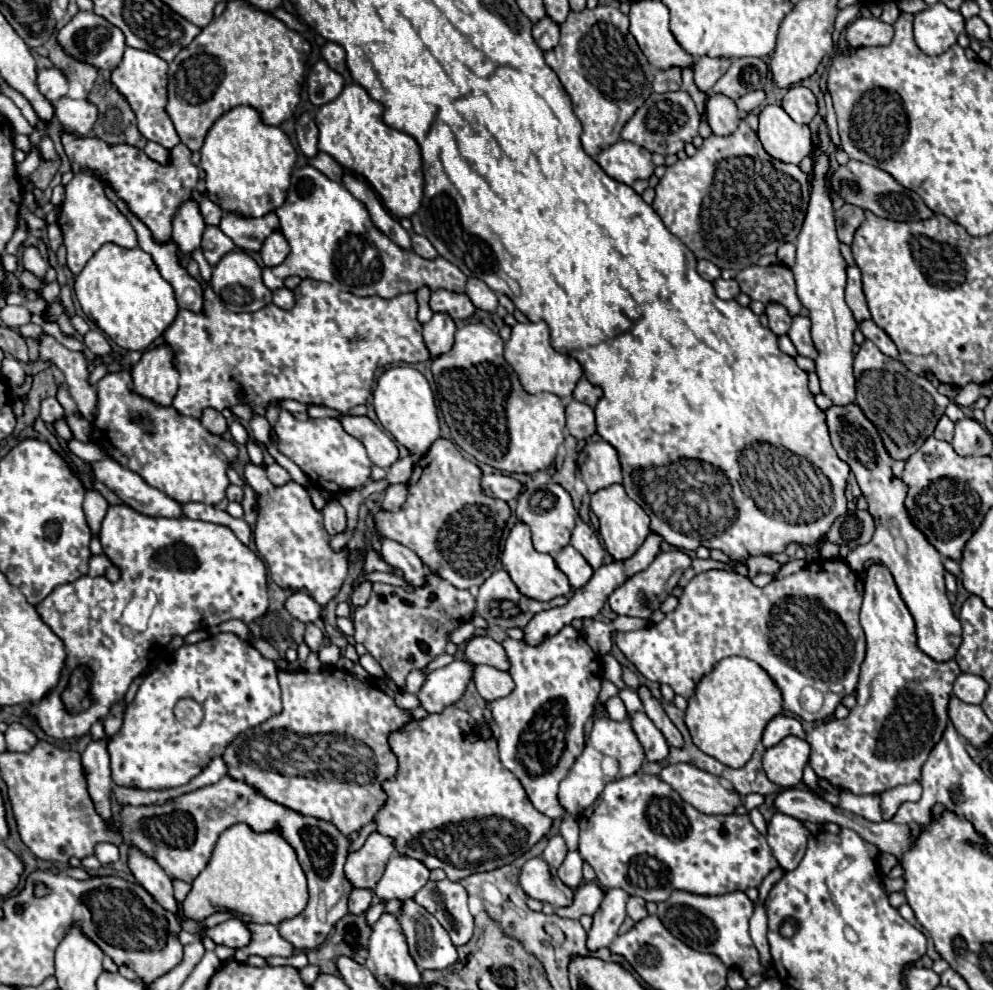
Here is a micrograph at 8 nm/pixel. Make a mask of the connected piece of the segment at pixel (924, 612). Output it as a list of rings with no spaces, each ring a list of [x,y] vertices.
[[[856,402],[846,404],[846,406],[830,406],[826,410],[826,424],[828,424],[830,438],[832,438],[832,446],[838,452],[840,460],[844,460],[850,466],[852,474],[856,476],[862,496],[868,502],[868,512],[876,524],[876,532],[872,540],[864,546],[856,546],[846,556],[846,562],[858,574],[862,572],[862,566],[868,560],[874,560],[886,566],[892,572],[896,586],[902,594],[902,600],[906,602],[916,622],[916,636],[918,636],[920,650],[938,662],[954,658],[962,640],[962,628],[960,628],[958,618],[954,618],[950,600],[946,596],[942,558],[940,558],[940,552],[928,542],[928,538],[914,526],[904,506],[908,488],[902,482],[902,478],[894,476],[892,472],[894,460],[888,454],[878,434],[878,428],[866,418],[866,414]]]

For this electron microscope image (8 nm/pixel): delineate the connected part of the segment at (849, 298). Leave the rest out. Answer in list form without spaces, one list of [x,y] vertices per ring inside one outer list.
[[[856,266],[848,268],[848,286],[846,286],[846,302],[856,318],[856,322],[870,320],[870,310],[866,306],[866,298],[862,292],[862,280],[860,280],[860,270]]]

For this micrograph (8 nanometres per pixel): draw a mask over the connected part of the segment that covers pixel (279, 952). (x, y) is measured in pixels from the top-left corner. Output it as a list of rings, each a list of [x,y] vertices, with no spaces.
[[[243,922],[246,928],[250,930],[252,938],[250,944],[246,948],[237,949],[234,958],[237,961],[245,962],[248,956],[258,954],[264,958],[272,958],[272,956],[292,956],[294,954],[294,946],[288,946],[286,940],[280,938],[276,926],[272,924],[254,924],[254,922]]]

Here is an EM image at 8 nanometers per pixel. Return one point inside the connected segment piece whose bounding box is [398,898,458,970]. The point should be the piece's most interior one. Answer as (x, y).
(429, 945)

